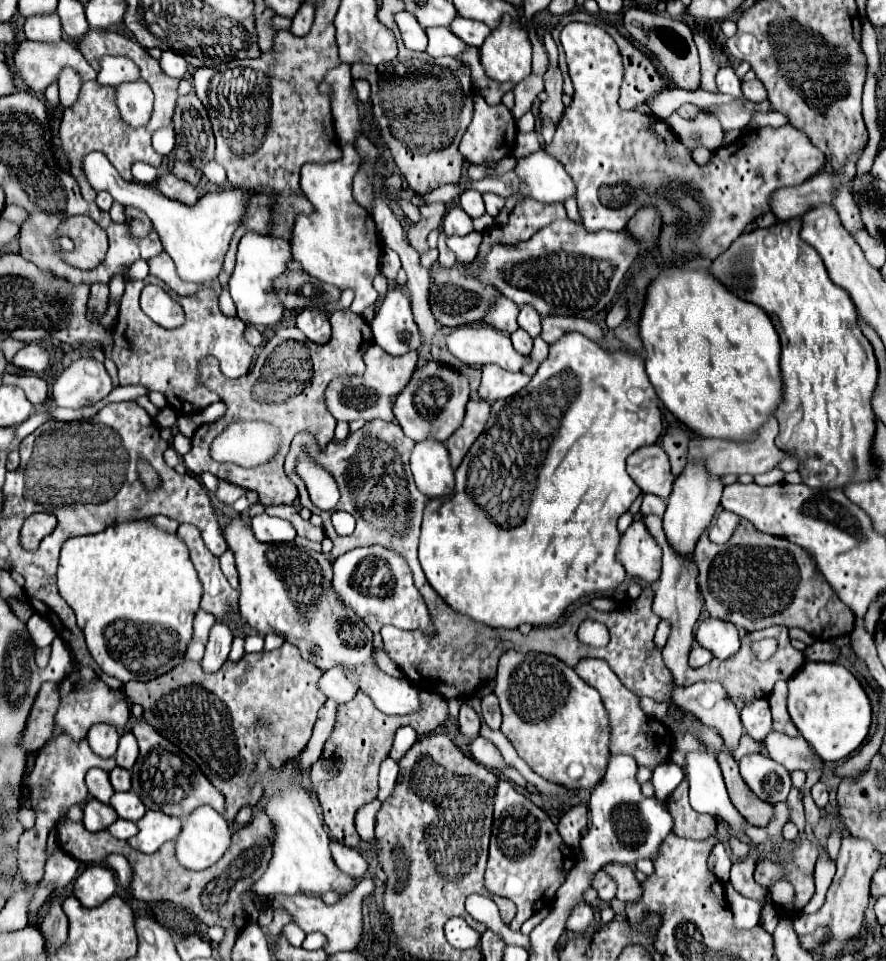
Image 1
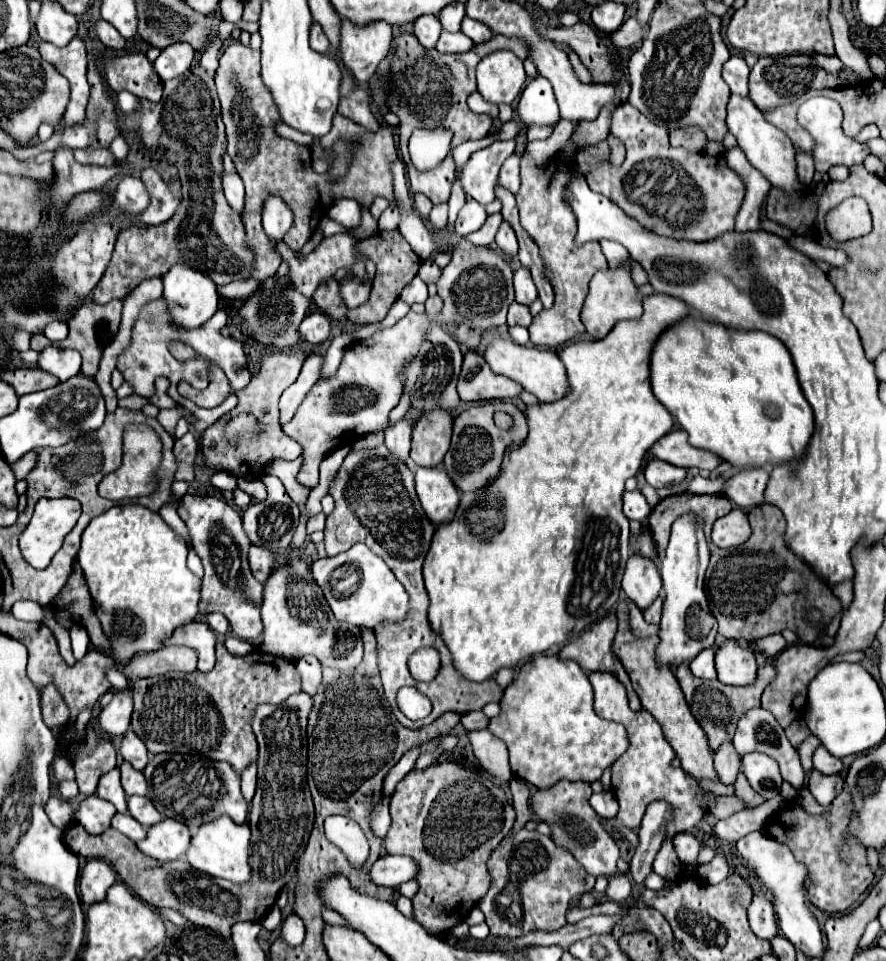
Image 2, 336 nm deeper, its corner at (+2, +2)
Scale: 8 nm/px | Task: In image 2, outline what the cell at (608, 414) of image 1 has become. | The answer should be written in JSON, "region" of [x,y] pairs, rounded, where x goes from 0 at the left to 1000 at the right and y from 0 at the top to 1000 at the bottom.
{"region":[[[731,307],[725,311],[727,317],[727,328],[713,336],[700,334],[693,338],[693,342],[686,347],[684,353],[677,355],[655,355],[655,357],[643,357],[632,365],[632,374],[639,380],[641,386],[641,396],[643,396],[643,409],[634,413],[632,417],[625,419],[609,419],[600,421],[594,426],[594,436],[596,436],[596,457],[589,463],[578,463],[571,473],[567,488],[562,496],[549,505],[546,509],[537,513],[524,513],[519,519],[519,528],[515,532],[515,538],[510,544],[501,544],[501,548],[494,548],[488,561],[488,569],[479,582],[476,596],[481,605],[481,615],[485,621],[485,632],[483,632],[483,646],[490,659],[499,663],[503,673],[508,675],[510,690],[515,698],[526,704],[528,709],[549,709],[555,707],[567,694],[582,694],[585,688],[600,684],[605,680],[614,680],[625,671],[637,671],[643,663],[655,661],[664,650],[673,648],[679,644],[698,625],[700,619],[700,605],[704,598],[707,584],[711,580],[711,569],[709,569],[709,540],[702,534],[702,513],[704,513],[704,503],[709,496],[716,496],[725,484],[725,478],[729,469],[752,451],[756,451],[761,436],[754,430],[754,426],[738,413],[736,403],[734,403],[734,367],[743,355],[743,351],[749,347],[749,342],[758,340],[761,336],[770,334],[772,330],[779,328],[779,322],[774,319],[772,313],[754,307]]]}

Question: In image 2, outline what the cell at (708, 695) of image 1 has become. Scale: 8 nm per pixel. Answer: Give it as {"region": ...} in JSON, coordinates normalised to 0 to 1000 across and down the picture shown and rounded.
{"region":[[[817,773],[813,781],[806,786],[806,800],[810,804],[810,813],[817,817],[826,817],[835,802],[835,790],[826,777],[826,773]]]}

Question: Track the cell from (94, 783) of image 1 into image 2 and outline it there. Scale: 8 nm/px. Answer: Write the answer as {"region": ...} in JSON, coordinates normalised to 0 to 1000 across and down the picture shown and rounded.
{"region":[[[126,800],[124,804],[115,806],[113,815],[111,815],[111,829],[124,834],[135,846],[144,844],[142,838],[142,825],[135,817],[135,800]]]}

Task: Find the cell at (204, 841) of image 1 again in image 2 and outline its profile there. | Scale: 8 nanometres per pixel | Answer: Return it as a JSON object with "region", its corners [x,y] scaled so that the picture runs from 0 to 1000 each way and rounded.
{"region":[[[251,848],[251,852],[244,852],[239,856],[230,856],[223,867],[217,871],[210,894],[212,898],[239,913],[251,913],[262,919],[280,919],[284,913],[284,904],[280,898],[282,892],[282,861],[280,858],[266,858],[262,852]]]}

